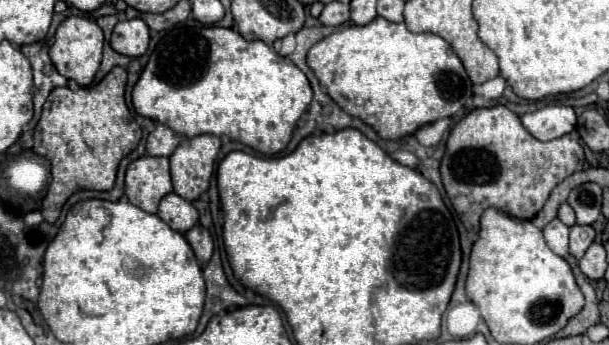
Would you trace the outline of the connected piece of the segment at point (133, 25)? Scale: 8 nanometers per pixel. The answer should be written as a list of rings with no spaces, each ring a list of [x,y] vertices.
[[[141,18],[117,22],[111,34],[111,48],[125,56],[141,56],[149,46],[149,28]]]

